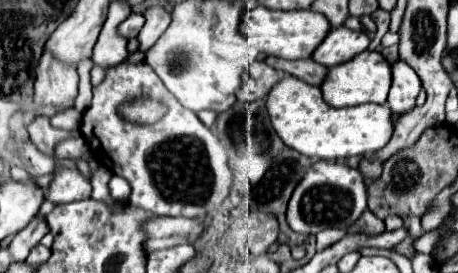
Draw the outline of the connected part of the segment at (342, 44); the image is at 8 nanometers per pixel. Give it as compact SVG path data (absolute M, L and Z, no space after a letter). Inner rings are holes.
M346 26L332 28L328 36L320 42L320 46L312 52L312 60L330 68L358 56L368 48L368 44L370 40L364 32L354 32L354 30L348 30Z

